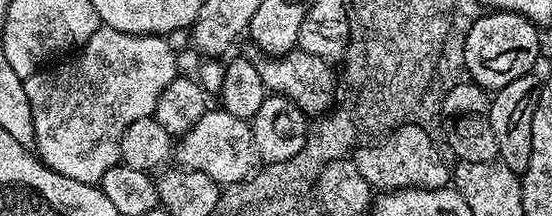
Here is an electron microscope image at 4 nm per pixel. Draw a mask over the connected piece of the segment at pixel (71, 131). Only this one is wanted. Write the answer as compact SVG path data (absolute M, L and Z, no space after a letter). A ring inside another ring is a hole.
M100 25L99 30L93 32L91 39L81 47L78 53L71 56L76 56L76 58L68 57L66 60L56 61L46 68L41 68L37 72L33 72L33 76L24 78L23 87L25 88L25 96L29 96L29 104L33 108L33 128L35 129L34 149L37 151L37 157L39 157L39 159L53 172L57 172L61 176L69 176L69 180L81 180L82 182L90 182L92 184L102 183L105 172L109 172L109 168L120 165L119 138L125 132L125 128L129 128L129 124L133 124L133 120L152 117L155 112L157 100L161 96L161 92L177 76L178 70L175 69L178 68L179 62L175 59L174 48L167 42L170 41L168 41L166 37L158 34L130 34L129 32L117 32L117 28L109 28L108 26Z

